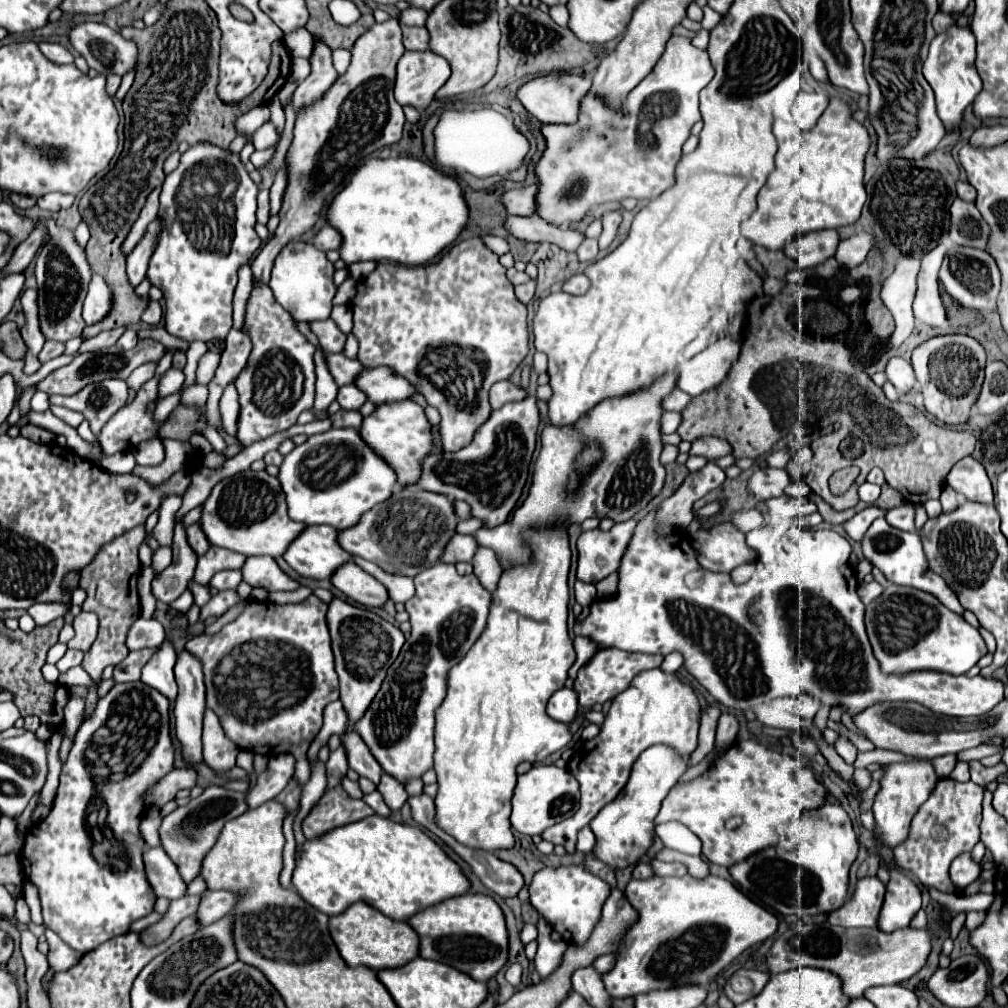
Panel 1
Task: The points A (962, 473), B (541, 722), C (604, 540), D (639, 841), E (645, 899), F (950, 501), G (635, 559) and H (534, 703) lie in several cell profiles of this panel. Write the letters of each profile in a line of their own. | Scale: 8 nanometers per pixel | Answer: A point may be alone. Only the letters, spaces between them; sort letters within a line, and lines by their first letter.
A
B H
C
D
E
F
G

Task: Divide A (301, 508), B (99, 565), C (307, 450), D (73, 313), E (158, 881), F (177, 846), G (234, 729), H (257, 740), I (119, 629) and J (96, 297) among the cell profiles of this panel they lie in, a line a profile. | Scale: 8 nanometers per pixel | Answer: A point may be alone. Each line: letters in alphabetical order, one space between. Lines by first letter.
A C
B I
D
E
F
G H
J

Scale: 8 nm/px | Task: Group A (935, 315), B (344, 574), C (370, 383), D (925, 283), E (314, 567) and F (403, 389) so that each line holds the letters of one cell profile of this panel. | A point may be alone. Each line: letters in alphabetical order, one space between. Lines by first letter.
A D
B
C F
E

